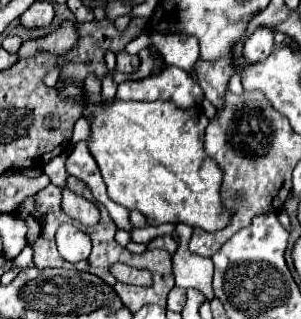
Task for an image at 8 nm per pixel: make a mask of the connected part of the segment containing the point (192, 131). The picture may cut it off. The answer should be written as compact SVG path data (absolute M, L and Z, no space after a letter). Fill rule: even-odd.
M70 79L58 83L58 97L80 103L82 117L92 117L90 135L86 143L94 161L100 167L100 173L108 187L108 195L116 203L124 205L126 209L138 209L152 227L158 227L162 223L172 225L186 223L206 233L214 233L230 223L234 209L222 205L220 187L224 173L218 167L218 163L214 163L204 151L204 131L208 127L208 117L200 109L196 107L180 109L170 101L120 101L120 99L102 99L98 105L94 105L88 101L84 83Z

